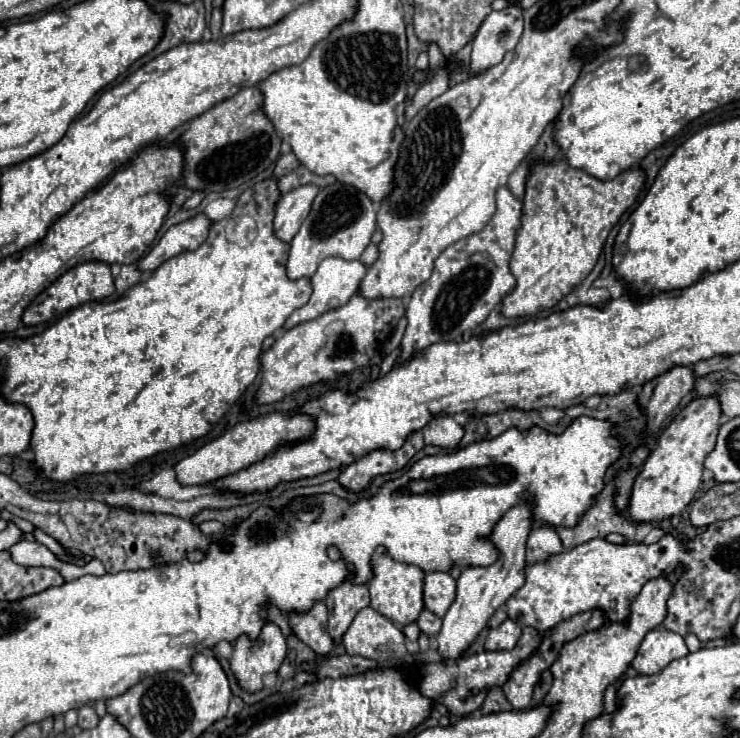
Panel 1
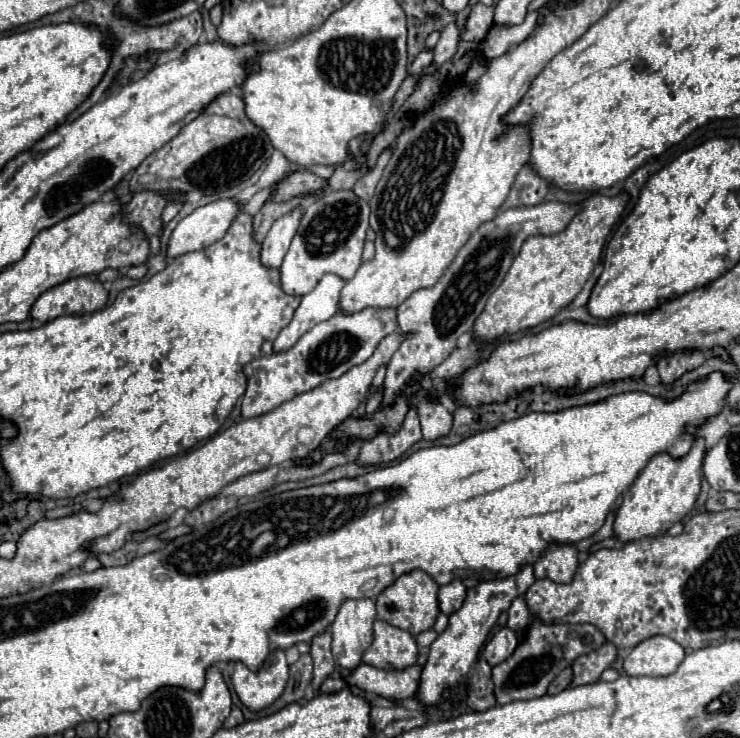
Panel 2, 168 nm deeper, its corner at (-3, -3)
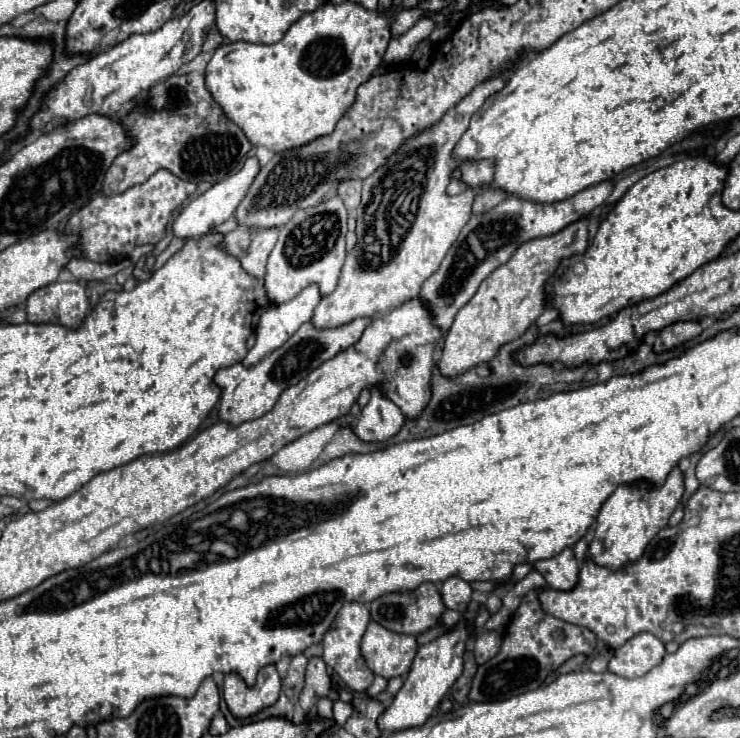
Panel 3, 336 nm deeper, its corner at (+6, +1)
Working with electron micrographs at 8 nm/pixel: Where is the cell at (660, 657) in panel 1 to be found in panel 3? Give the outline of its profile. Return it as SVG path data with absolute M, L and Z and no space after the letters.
M641 633L613 651L607 669L619 677L641 677L659 665L665 657L665 645L651 633Z

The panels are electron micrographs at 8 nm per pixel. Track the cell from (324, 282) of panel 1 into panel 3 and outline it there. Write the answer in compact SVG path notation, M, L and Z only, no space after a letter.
M311 285L303 289L295 299L269 307L257 323L255 345L249 349L247 357L241 361L245 367L257 365L265 355L281 347L303 323L311 321L313 309L321 301L319 287Z

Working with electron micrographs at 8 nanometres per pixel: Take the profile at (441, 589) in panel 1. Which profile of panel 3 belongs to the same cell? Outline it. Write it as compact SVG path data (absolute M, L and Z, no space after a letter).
M451 577L441 585L441 595L443 603L447 609L455 609L463 613L471 601L471 585L459 577Z

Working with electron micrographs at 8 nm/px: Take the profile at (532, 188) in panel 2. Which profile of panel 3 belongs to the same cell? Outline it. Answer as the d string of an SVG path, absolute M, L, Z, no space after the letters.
M493 189L483 191L483 193L479 193L479 195L475 197L475 201L473 201L473 213L475 213L475 215L477 215L477 213L485 213L485 211L493 209L497 203L501 203L505 197L509 197L509 195L505 195L503 191L493 191Z

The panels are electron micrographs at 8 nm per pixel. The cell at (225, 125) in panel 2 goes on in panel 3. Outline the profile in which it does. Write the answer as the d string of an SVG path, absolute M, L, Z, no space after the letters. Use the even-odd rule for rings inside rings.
M195 71L185 75L171 75L159 81L145 93L143 103L133 105L121 117L121 125L131 137L133 145L117 155L107 169L101 187L101 195L107 197L145 183L157 169L169 169L173 175L193 183L219 183L225 179L227 171L231 171L241 159L247 157L247 151L251 149L251 143L243 131L223 115L221 107L205 89L203 75ZM199 101L209 103L211 113L207 117L197 113Z

